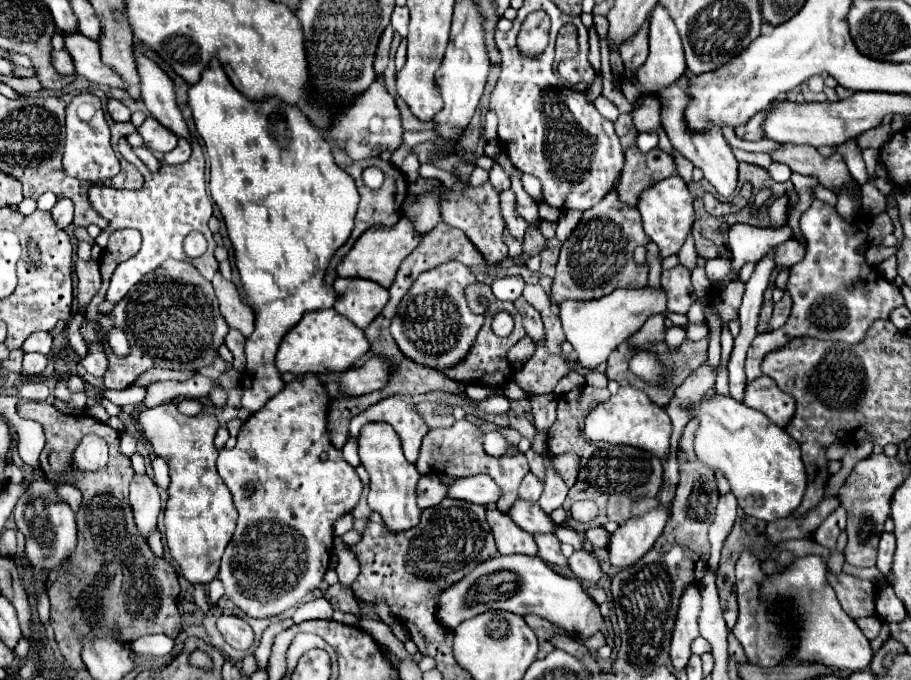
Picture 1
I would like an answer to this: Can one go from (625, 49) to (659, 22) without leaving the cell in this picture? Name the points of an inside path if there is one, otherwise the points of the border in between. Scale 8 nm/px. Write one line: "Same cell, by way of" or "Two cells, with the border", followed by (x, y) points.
Two cells, with the border (636, 80), (638, 70), (644, 65), (644, 62), (648, 59), (649, 56), (648, 21)

